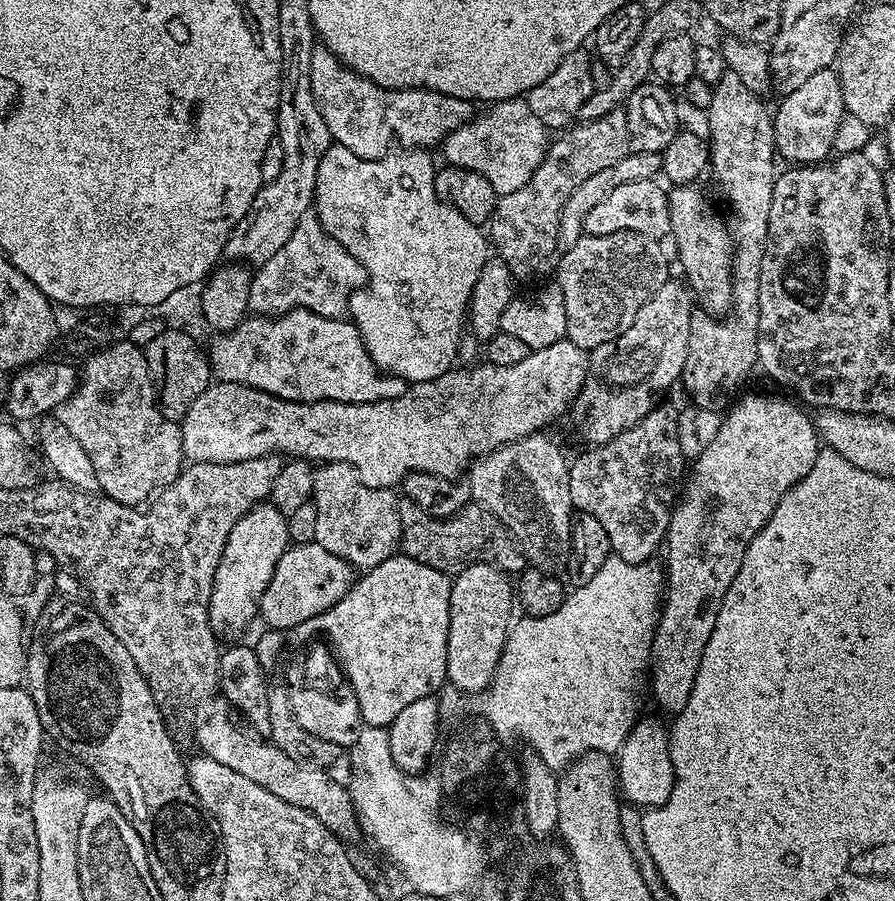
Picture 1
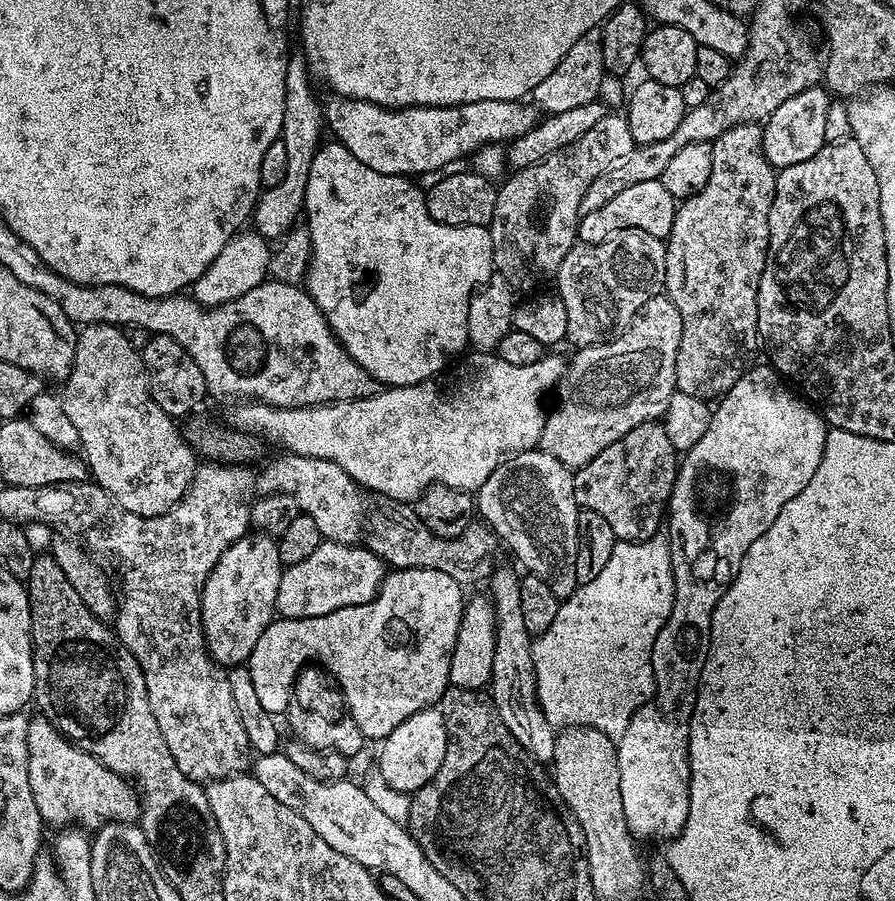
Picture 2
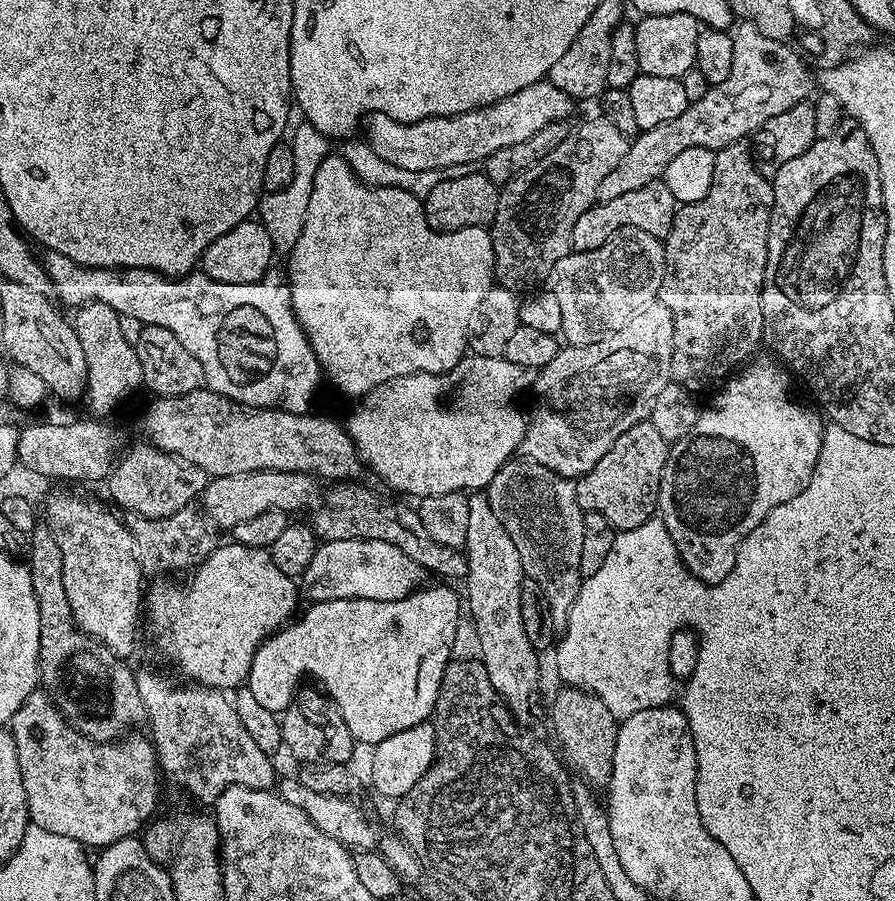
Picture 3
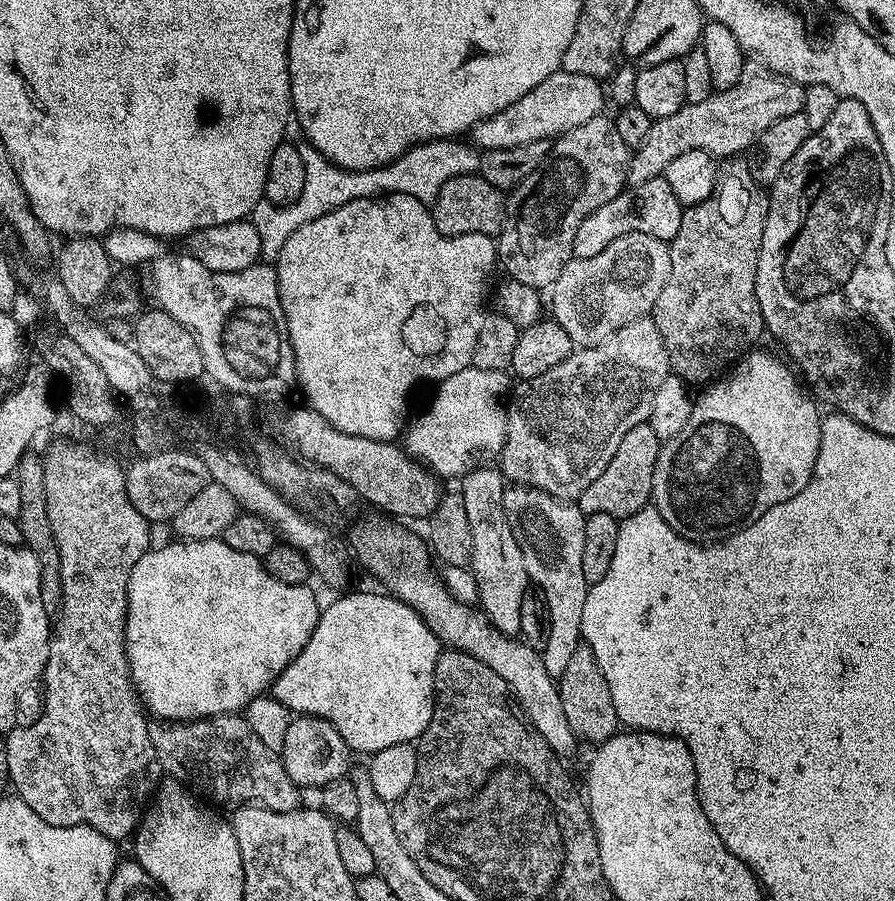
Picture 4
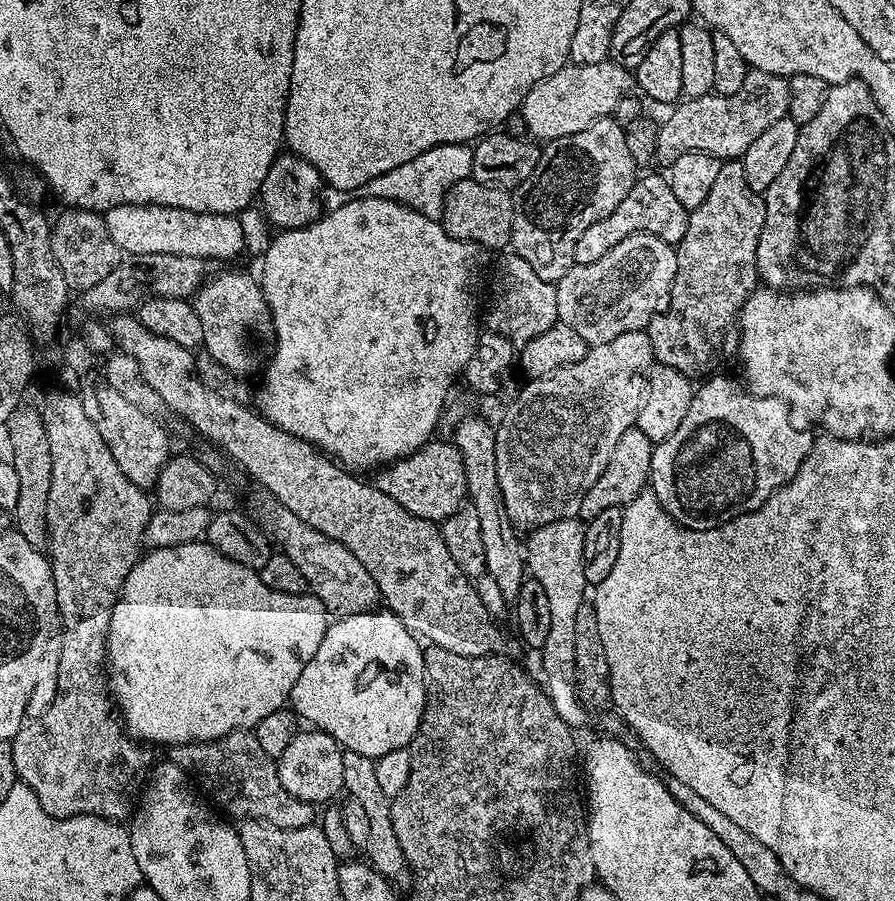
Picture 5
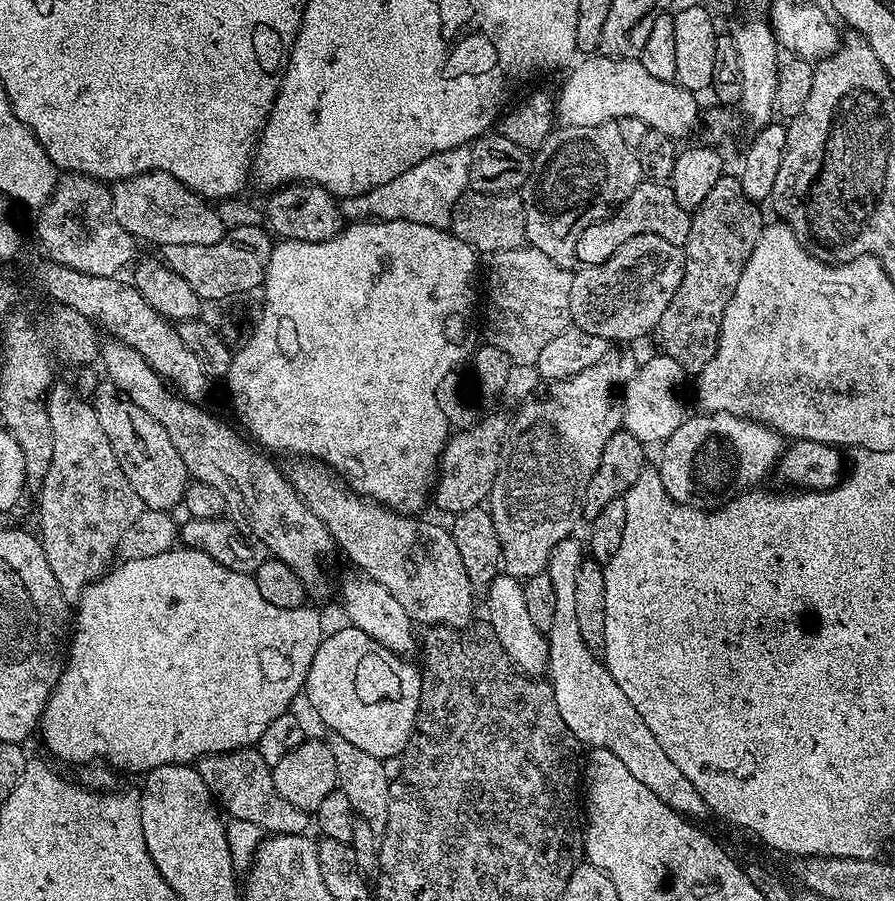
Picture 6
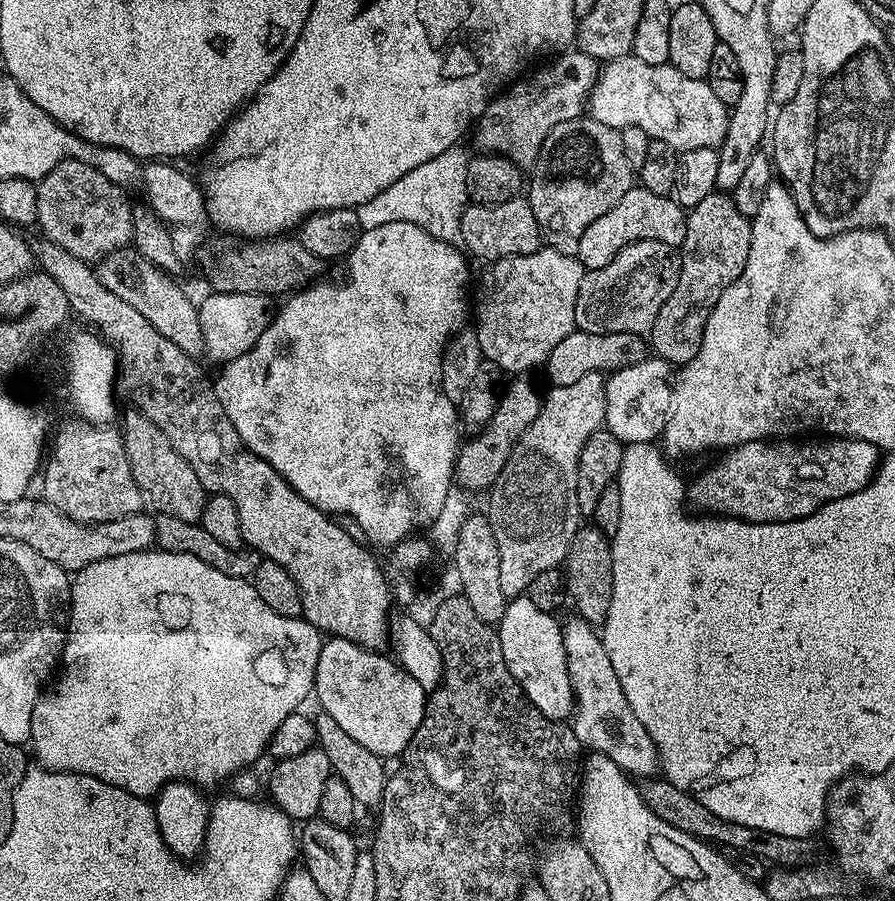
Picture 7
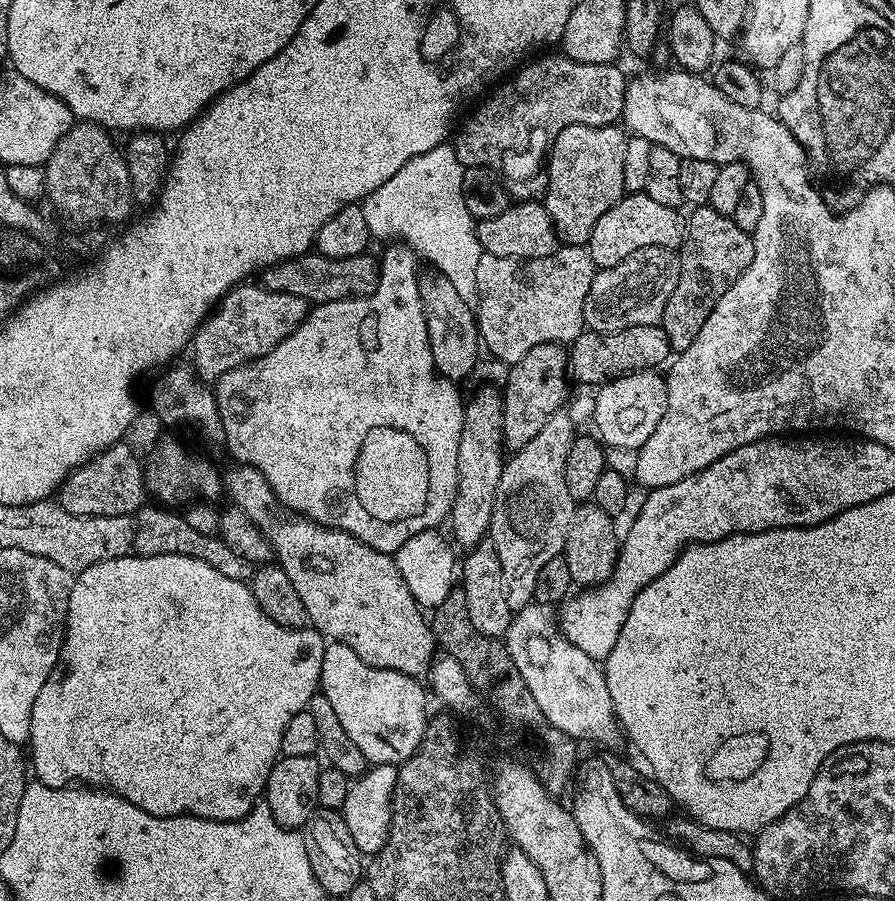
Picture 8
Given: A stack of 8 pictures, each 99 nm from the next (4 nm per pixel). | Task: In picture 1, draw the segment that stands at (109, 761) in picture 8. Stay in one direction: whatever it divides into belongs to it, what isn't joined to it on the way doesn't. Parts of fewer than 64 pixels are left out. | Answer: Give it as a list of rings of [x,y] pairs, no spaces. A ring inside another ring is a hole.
[[[271,502],[251,508],[234,530],[230,530],[230,538],[214,574],[210,596],[210,626],[221,641],[239,641],[243,637],[240,635],[251,626],[252,619],[257,619],[260,599],[266,594],[274,578],[274,570],[289,546],[288,517],[283,516]]]

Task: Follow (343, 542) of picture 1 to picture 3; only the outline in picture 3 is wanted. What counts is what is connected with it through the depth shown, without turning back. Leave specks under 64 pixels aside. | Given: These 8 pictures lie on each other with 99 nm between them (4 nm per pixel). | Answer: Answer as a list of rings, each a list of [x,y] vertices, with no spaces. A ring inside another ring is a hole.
[[[262,470],[250,474],[214,476],[209,479],[202,493],[202,501],[204,500],[202,512],[217,529],[224,528],[224,530],[238,526],[238,522],[247,522],[257,514],[266,514],[266,510],[278,510],[289,514],[304,511],[307,513],[322,499],[322,488],[319,486],[321,487],[317,477],[310,476],[307,472]]]

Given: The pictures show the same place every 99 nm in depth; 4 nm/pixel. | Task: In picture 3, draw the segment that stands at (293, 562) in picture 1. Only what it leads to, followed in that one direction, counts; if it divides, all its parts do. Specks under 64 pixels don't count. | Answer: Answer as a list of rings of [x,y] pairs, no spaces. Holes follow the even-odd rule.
[[[325,540],[319,545],[310,561],[310,566],[306,566],[302,577],[302,592],[309,597],[312,602],[321,600],[373,600],[381,604],[382,602],[394,602],[410,595],[411,592],[425,587],[429,579],[429,572],[414,558],[402,554],[398,546],[390,542],[378,542],[377,540]]]

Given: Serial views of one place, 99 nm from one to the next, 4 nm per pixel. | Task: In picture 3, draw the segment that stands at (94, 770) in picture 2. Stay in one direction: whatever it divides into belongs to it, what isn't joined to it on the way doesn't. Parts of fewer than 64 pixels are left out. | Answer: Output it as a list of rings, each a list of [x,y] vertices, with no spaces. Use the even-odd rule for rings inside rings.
[[[43,690],[32,692],[30,698],[22,702],[14,714],[10,731],[18,750],[22,786],[26,786],[28,818],[35,827],[50,830],[50,834],[62,834],[62,838],[74,838],[85,847],[96,846],[100,850],[126,837],[136,836],[155,815],[162,774],[156,749],[145,735],[128,734],[117,742],[98,744],[72,727]]]

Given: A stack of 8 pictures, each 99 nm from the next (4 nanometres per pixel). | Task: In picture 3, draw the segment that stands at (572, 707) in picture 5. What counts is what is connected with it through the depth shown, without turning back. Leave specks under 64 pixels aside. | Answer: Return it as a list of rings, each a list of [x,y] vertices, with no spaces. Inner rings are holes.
[[[513,458],[494,474],[486,495],[494,518],[502,522],[518,549],[525,577],[542,586],[542,594],[546,594],[546,602],[550,602],[550,614],[554,614],[554,626],[557,630],[563,629],[582,583],[580,563],[585,513],[576,501],[575,483],[530,459]]]

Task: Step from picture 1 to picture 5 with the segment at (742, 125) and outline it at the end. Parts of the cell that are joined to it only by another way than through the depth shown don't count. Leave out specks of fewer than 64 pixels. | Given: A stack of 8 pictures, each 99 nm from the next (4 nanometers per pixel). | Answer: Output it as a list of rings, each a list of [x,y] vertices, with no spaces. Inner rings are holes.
[[[739,159],[723,161],[718,170],[718,179],[714,181],[710,194],[706,194],[706,202],[688,213],[686,234],[682,234],[682,242],[675,245],[678,270],[674,274],[674,286],[668,295],[666,307],[657,312],[646,329],[656,364],[670,366],[689,378],[707,378],[719,369],[716,368],[719,364],[737,355],[740,347],[740,307],[758,286],[756,255],[765,218],[764,197],[750,190],[743,163]]]

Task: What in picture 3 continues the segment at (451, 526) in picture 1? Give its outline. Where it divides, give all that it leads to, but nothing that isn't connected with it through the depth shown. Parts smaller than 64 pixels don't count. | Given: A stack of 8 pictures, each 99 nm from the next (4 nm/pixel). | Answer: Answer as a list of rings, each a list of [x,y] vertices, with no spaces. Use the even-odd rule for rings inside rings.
[[[336,482],[332,488],[323,493],[322,499],[310,512],[310,523],[321,541],[325,540],[377,540],[390,542],[402,550],[409,558],[414,558],[418,566],[422,566],[435,576],[445,576],[445,581],[463,581],[468,574],[468,561],[465,553],[458,548],[442,546],[434,542],[426,534],[426,526],[422,526],[422,518],[415,507],[396,505],[392,500],[383,500],[376,492],[356,484],[360,482]]]

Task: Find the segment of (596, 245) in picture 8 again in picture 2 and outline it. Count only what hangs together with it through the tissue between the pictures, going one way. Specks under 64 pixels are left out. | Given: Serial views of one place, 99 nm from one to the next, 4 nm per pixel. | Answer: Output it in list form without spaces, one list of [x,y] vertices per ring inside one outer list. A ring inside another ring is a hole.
[[[659,180],[650,182],[634,182],[627,190],[622,190],[606,202],[606,206],[598,206],[598,210],[590,210],[590,214],[580,217],[578,240],[581,244],[597,244],[607,236],[613,236],[618,230],[642,230],[646,234],[654,234],[659,240],[667,241],[670,230],[674,226],[674,218],[678,202],[662,186]]]

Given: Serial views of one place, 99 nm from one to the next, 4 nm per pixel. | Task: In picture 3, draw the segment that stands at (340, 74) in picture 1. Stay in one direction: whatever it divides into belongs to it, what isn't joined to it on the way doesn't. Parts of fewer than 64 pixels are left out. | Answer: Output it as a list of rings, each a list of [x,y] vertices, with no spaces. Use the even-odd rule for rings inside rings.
[[[548,79],[534,82],[534,86],[526,86],[526,90],[518,90],[518,94],[510,94],[510,98],[502,98],[490,106],[482,106],[474,110],[466,110],[457,116],[431,116],[418,122],[409,124],[399,124],[394,118],[390,118],[386,112],[374,112],[367,117],[368,136],[366,143],[378,154],[378,158],[386,158],[386,162],[394,162],[394,166],[402,166],[402,170],[411,172],[425,172],[434,170],[441,172],[443,168],[450,166],[462,166],[463,164],[479,165],[494,150],[502,150],[506,146],[515,146],[517,142],[526,142],[526,138],[531,138],[538,134],[538,130],[550,126],[550,122],[568,120],[571,117],[574,101],[558,86],[554,86]]]

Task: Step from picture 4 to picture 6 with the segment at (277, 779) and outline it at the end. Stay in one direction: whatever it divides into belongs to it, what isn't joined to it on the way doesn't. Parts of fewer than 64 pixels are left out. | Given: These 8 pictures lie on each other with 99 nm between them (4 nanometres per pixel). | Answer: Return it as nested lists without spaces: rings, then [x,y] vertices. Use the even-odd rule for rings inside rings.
[[[241,748],[239,752],[218,752],[211,756],[202,756],[195,761],[194,767],[202,776],[202,781],[212,792],[216,804],[233,820],[254,822],[261,833],[274,836],[302,836],[309,831],[309,813],[290,806],[278,790],[274,790],[272,769],[260,757],[259,751]]]

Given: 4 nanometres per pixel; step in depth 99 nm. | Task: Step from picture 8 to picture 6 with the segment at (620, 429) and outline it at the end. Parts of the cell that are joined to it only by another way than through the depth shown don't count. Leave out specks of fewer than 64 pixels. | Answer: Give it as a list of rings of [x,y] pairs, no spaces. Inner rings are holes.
[[[655,354],[648,361],[641,363],[636,372],[622,388],[622,428],[634,434],[645,446],[659,445],[668,440],[674,430],[686,418],[684,400],[680,397],[680,387],[686,380],[686,374],[674,358],[663,354]]]

